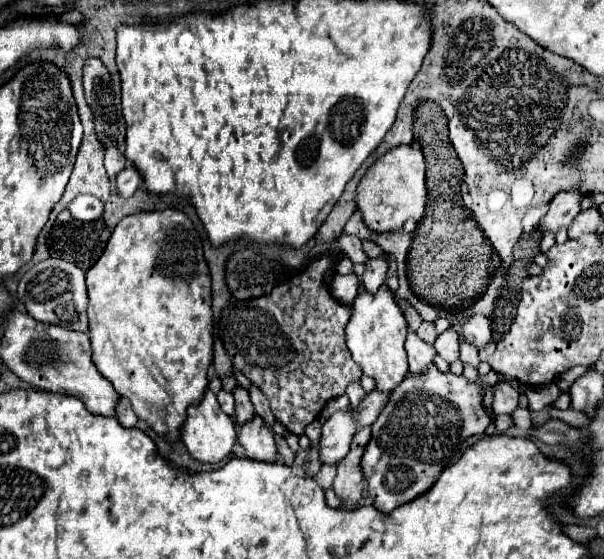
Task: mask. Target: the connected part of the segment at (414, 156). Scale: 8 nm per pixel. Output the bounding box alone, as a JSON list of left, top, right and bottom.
[356,145,426,233]

